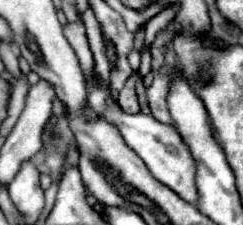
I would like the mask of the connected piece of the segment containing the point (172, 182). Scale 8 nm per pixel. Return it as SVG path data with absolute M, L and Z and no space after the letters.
M111 98L107 100L105 118L109 118L121 130L123 140L127 142L127 146L137 152L137 156L147 164L149 172L161 184L169 186L175 194L179 194L189 204L197 204L199 202L199 192L197 192L197 184L195 184L195 172L197 172L195 158L191 156L189 146L179 136L179 132L177 132L175 126L163 124L163 122L155 120L153 116L143 116L143 114L131 116L131 114L125 114L117 104L111 102Z

